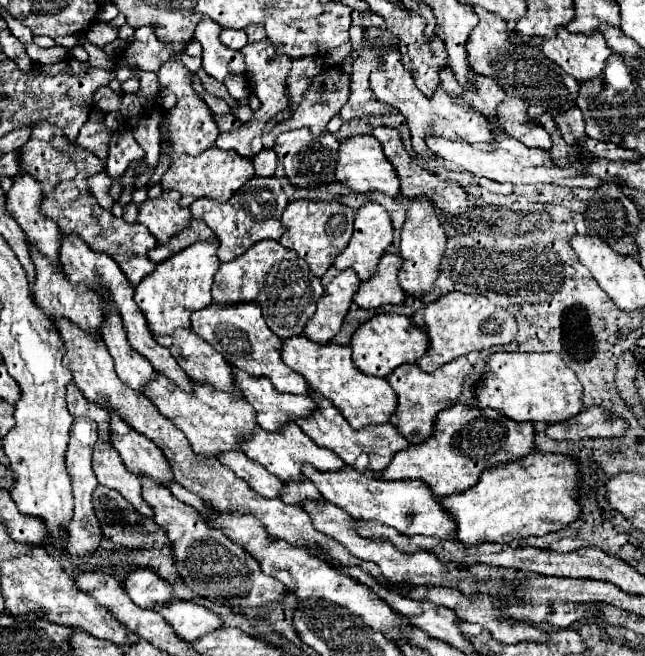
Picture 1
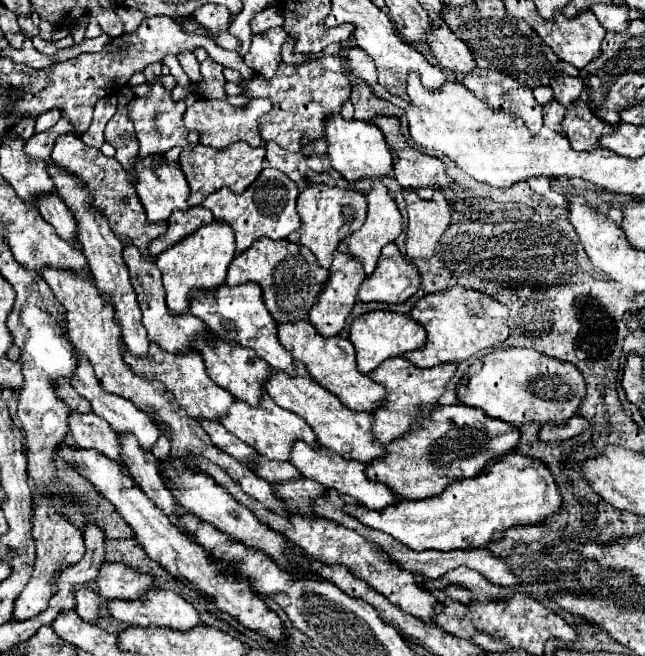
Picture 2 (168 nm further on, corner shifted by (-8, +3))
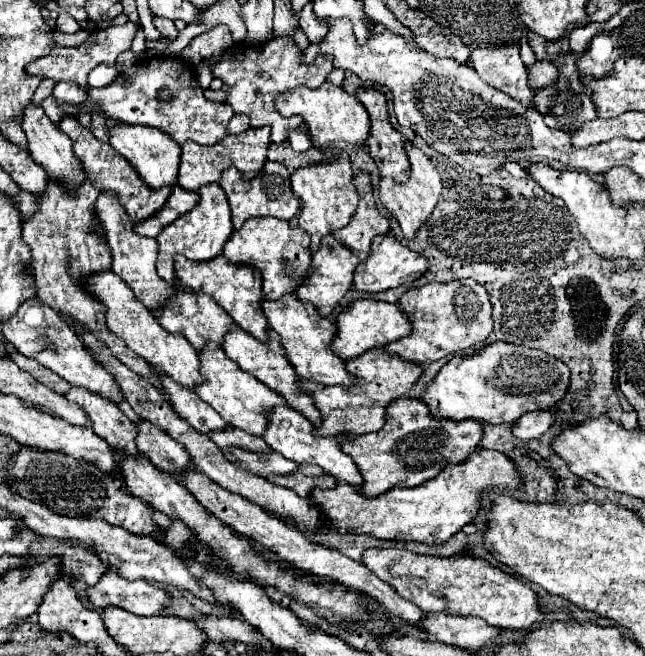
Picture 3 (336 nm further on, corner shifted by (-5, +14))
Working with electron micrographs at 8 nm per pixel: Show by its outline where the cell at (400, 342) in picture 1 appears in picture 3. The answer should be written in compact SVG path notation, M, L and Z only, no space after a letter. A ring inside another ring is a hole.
M355 300L337 318L337 336L331 344L331 350L343 360L351 360L355 356L361 356L369 348L385 346L407 336L409 328L411 328L409 318L405 318L405 312L401 312L397 304L387 304L379 300Z

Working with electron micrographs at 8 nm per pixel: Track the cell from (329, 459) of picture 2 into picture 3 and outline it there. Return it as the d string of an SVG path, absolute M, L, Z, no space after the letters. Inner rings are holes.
M277 406L273 408L273 412L269 414L269 426L263 434L263 440L279 454L283 454L287 460L293 460L297 464L317 464L321 466L327 474L331 474L333 478L337 478L339 482L347 482L355 488L363 486L363 478L359 474L357 464L353 464L353 460L341 450L339 442L331 436L323 438L323 436L315 436L315 426L305 420L305 416L301 416L297 410L291 410L289 406Z

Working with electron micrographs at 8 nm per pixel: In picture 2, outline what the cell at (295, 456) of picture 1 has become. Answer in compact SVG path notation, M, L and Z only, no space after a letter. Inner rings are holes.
M264 391L262 399L260 399L260 403L256 407L252 407L246 401L240 401L240 399L234 399L234 401L236 403L232 403L230 409L220 417L220 423L232 435L236 435L240 441L254 447L260 455L266 455L268 459L276 459L276 461L288 461L288 451L292 449L292 443L296 439L304 439L308 445L318 447L316 435L312 435L312 429L308 427L308 423L304 423L304 419L296 417L292 411L284 411L282 407L278 407L268 397L266 391Z

